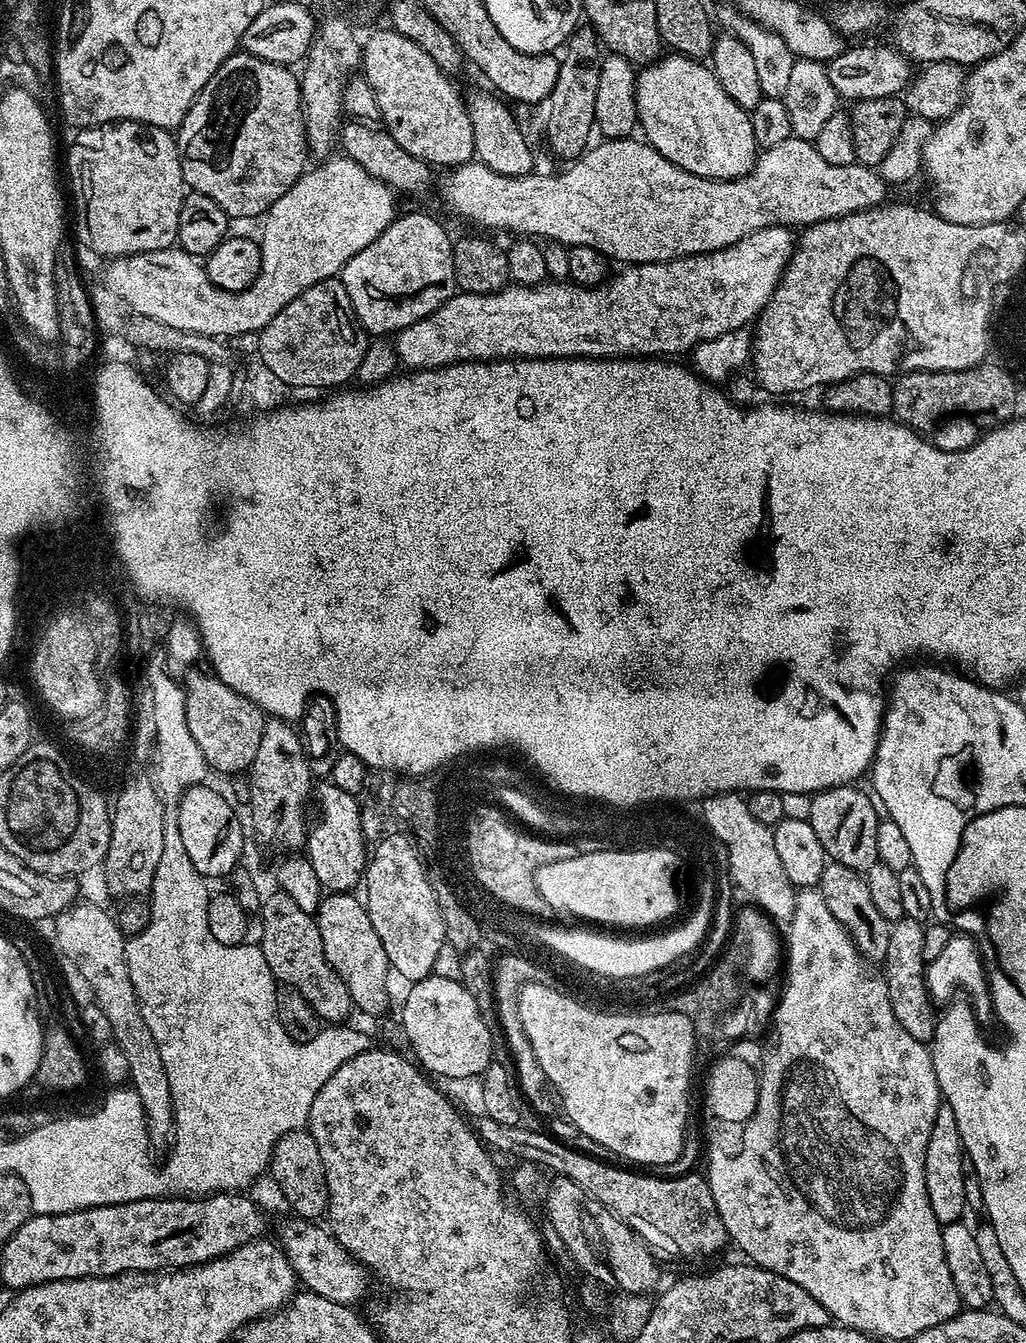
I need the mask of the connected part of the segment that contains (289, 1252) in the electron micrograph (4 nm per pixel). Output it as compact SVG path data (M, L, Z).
M303 1218L291 1219L281 1226L278 1243L296 1272L297 1281L307 1291L322 1298L330 1298L330 1302L349 1306L359 1305L359 1300L368 1292L368 1269L334 1239L327 1227L319 1228L319 1223Z

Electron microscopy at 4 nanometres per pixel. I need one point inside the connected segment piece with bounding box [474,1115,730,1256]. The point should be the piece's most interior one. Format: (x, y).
(673, 1214)

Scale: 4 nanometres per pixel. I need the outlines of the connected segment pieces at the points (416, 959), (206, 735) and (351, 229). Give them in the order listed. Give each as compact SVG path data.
M400 832L381 835L371 849L370 861L362 877L363 887L368 887L366 907L370 922L374 922L378 938L382 938L391 971L407 982L425 980L433 975L438 950L442 950L446 942L445 921L435 904L437 900L432 898L425 884L429 869L424 860L420 861L415 847L411 835L403 836Z
M193 670L183 677L184 697L186 698L186 718L194 734L194 742L202 749L209 769L220 772L247 773L262 739L265 713L260 707L242 694L226 686L211 671Z
M337 155L337 160L333 158L325 159L317 168L309 167L304 175L298 178L298 182L294 182L294 186L290 186L290 190L286 190L286 194L282 194L282 198L278 198L278 202L271 204L263 217L264 223L264 240L259 241L260 253L262 254L262 266L258 278L254 278L254 282L250 286L246 286L246 290L238 290L237 292L224 292L218 286L214 286L214 282L208 280L208 275L204 269L203 263L197 257L190 255L179 246L163 248L162 250L154 250L153 252L139 252L138 254L130 254L129 256L117 256L109 259L102 268L103 283L108 286L127 305L129 309L137 317L145 316L146 318L157 319L158 322L166 323L177 330L193 331L194 334L202 334L217 338L237 338L242 334L250 331L260 333L270 322L270 318L274 318L274 314L278 314L278 310L283 310L286 306L290 306L290 302L294 298L298 298L298 294L302 294L302 290L310 290L310 286L314 286L323 280L331 280L339 277L340 271L346 266L346 262L350 262L350 258L354 258L354 254L358 254L358 250L366 250L366 246L370 246L370 242L374 242L374 238L378 238L378 234L382 234L382 230L386 230L386 226L390 226L390 222L395 220L398 215L396 209L397 193L394 192L387 184L379 180L374 174L368 174L362 166L358 166L358 162L349 160L347 156Z

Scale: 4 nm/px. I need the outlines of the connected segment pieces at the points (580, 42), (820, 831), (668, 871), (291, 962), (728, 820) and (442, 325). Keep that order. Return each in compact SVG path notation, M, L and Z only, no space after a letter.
M579 25L569 36L565 50L560 60L558 78L552 84L551 94L546 101L546 140L558 157L570 162L584 154L595 127L594 103L597 102L600 73L599 37L591 25Z
M839 784L836 788L825 788L823 792L815 793L807 821L814 826L814 834L818 834L818 842L822 842L824 855L829 861L850 866L861 874L878 863L877 835L882 816L857 786Z
M633 850L632 852L620 852L620 856L583 856L582 858L569 858L568 864L542 865L537 872L537 890L539 899L544 899L552 908L560 912L569 912L572 916L581 916L581 921L597 920L600 924L617 924L617 929L644 928L647 924L664 924L671 921L668 912L672 912L672 856L662 850Z
M279 890L263 897L259 905L260 940L258 947L266 958L266 966L274 974L281 985L294 988L310 1002L316 1017L325 1025L340 1026L351 1012L354 1005L350 998L350 990L346 990L346 982L326 962L326 950L322 950L322 934L318 934L318 926L313 913L301 910L290 894Z
M718 792L715 796L703 801L704 820L708 828L724 843L723 851L727 855L727 875L749 896L751 903L761 912L767 912L776 922L787 922L792 919L796 909L797 887L786 878L786 870L782 870L782 858L778 858L778 849L774 846L772 828L763 825L754 814L750 814L750 806L743 795L734 792Z
M779 224L758 230L754 234L746 234L746 238L737 244L726 246L722 250L703 252L697 256L683 256L677 260L663 260L657 264L633 264L621 267L620 276L613 275L596 288L584 288L580 284L571 282L545 282L542 284L513 284L500 288L490 294L474 294L473 292L457 291L434 314L414 322L414 326L406 326L395 333L396 357L399 363L408 370L421 368L445 368L448 364L462 364L466 360L483 362L485 360L511 360L523 358L526 360L559 360L561 358L591 358L593 360L610 360L613 358L676 358L679 352L691 353L698 347L700 341L718 338L727 332L734 332L737 328L751 325L766 306L766 302L774 294L786 266L790 262L794 251L794 232L791 227Z

